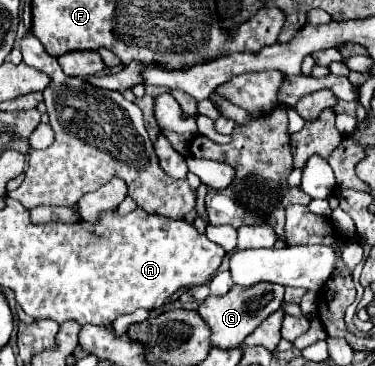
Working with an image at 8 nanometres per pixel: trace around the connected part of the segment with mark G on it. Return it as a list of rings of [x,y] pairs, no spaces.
[[[255,283],[251,287],[235,285],[223,297],[207,297],[197,311],[211,327],[213,347],[235,347],[243,343],[249,331],[253,331],[263,319],[267,319],[273,311],[277,311],[283,305],[283,293],[285,293],[285,287],[277,283]]]

